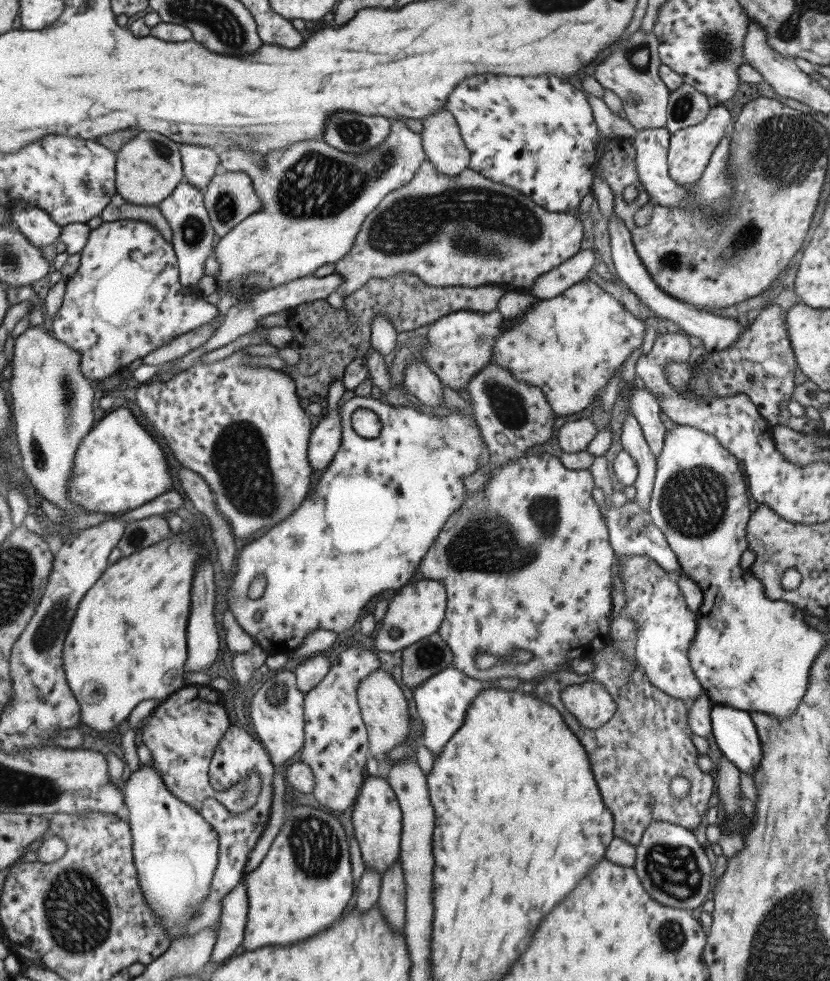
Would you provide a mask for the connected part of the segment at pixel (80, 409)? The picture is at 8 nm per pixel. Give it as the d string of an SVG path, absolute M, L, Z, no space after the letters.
M46 319L41 325L27 327L13 341L13 355L7 364L11 367L11 376L8 377L9 396L11 396L11 411L15 421L15 438L17 441L17 452L21 456L21 468L31 486L35 488L36 494L40 494L53 504L55 508L63 510L63 516L73 518L81 514L88 514L81 509L77 503L69 501L69 485L67 478L71 478L73 458L75 452L86 437L87 432L93 426L93 388L91 381L86 379L79 369L79 355L71 347L67 347L63 341L53 336Z

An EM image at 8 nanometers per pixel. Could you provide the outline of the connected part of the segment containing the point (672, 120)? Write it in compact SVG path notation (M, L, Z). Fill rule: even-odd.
M681 84L670 91L666 104L665 128L677 132L680 128L697 124L709 112L712 101L689 84Z

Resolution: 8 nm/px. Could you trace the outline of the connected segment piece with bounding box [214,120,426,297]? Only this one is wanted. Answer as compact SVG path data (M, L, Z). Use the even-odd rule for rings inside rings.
M393 120L390 131L381 145L363 154L346 153L327 146L323 140L305 140L291 143L263 156L257 151L245 151L241 147L229 147L218 151L219 164L228 172L243 172L250 179L260 206L256 212L238 222L215 244L214 254L219 263L215 277L219 287L225 287L235 296L251 289L267 290L319 270L323 265L336 263L354 246L356 235L365 216L390 192L402 188L414 176L426 159L421 136L412 132L403 121Z

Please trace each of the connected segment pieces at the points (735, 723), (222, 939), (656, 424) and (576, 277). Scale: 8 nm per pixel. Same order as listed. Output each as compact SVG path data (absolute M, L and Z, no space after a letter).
M714 705L710 713L711 737L723 755L739 772L751 776L761 760L761 743L755 726L744 711Z
M243 876L221 898L219 904L221 904L221 912L219 927L216 930L217 938L208 958L215 964L229 959L230 955L241 946L243 940L243 929L247 919L247 895Z
M633 387L633 393L629 397L629 406L631 406L633 417L640 426L645 443L657 460L666 431L658 417L660 408L657 400L647 389Z
M593 247L579 250L559 266L539 275L539 278L535 279L533 289L529 291L529 294L535 296L535 299L549 300L573 284L586 279L594 263L593 251Z

